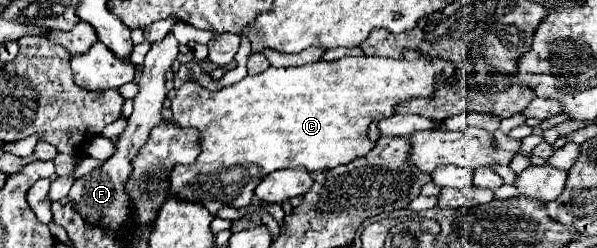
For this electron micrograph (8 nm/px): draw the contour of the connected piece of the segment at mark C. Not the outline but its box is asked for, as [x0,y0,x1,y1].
[171,49,455,213]

